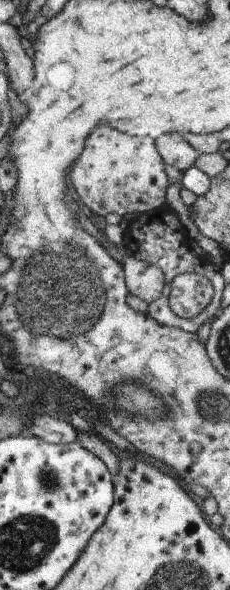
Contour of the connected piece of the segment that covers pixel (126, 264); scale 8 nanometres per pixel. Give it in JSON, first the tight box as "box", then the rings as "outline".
{"box":[122,256,165,304],"outline":[[[125,256],[122,267],[128,292],[150,304],[161,298],[165,288],[165,274],[155,264]]]}

